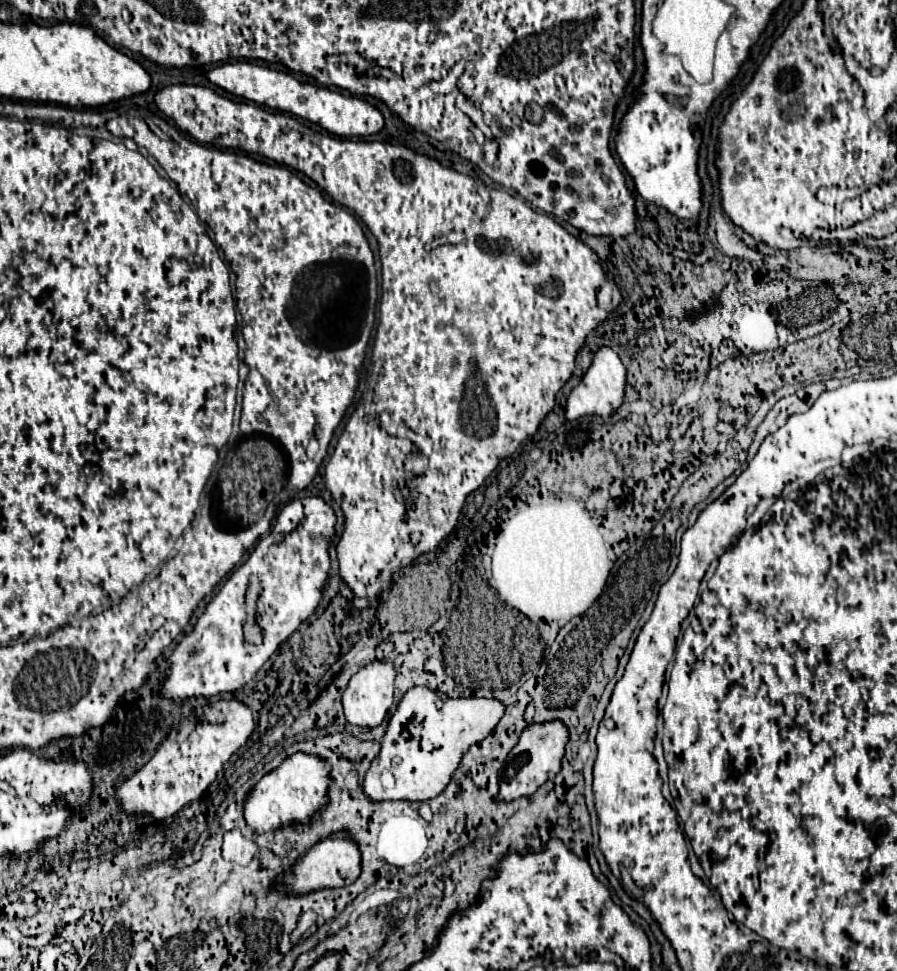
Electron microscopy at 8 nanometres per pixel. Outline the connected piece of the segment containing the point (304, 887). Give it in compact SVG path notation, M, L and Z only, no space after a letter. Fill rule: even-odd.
M338 832L334 838L322 840L316 846L312 846L292 868L292 872L284 874L280 878L282 884L286 884L292 894L304 894L318 888L340 888L352 884L360 874L360 852L358 846L346 838L346 834Z

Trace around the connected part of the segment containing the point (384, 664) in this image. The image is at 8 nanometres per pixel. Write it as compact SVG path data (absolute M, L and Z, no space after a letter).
M372 660L368 662L362 670L358 670L344 694L342 694L342 704L344 704L344 716L350 724L356 726L364 726L364 728L374 728L378 726L384 716L388 714L390 706L392 706L392 696L394 696L394 678L396 678L396 668L392 668L392 664L388 664L388 660Z

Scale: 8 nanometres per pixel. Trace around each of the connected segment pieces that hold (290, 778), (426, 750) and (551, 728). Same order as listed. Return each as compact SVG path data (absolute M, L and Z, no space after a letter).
M296 752L280 762L272 772L264 774L252 792L244 800L244 820L256 834L266 834L270 830L278 830L292 824L310 824L306 822L310 816L314 816L324 804L328 804L328 792L332 788L332 776L330 776L330 764L328 760L308 754L308 752Z
M410 688L396 706L388 722L388 730L382 738L380 752L372 760L368 774L364 776L362 788L364 794L372 800L412 800L424 802L432 800L444 792L448 782L452 780L454 770L458 768L462 754L476 742L490 736L494 726L504 716L506 704L496 698L448 698L442 692L432 692L432 688Z
M548 720L544 724L530 724L524 728L518 744L510 750L500 770L500 798L514 800L524 794L534 794L544 782L554 778L562 768L564 748L568 742L568 726L562 720Z

